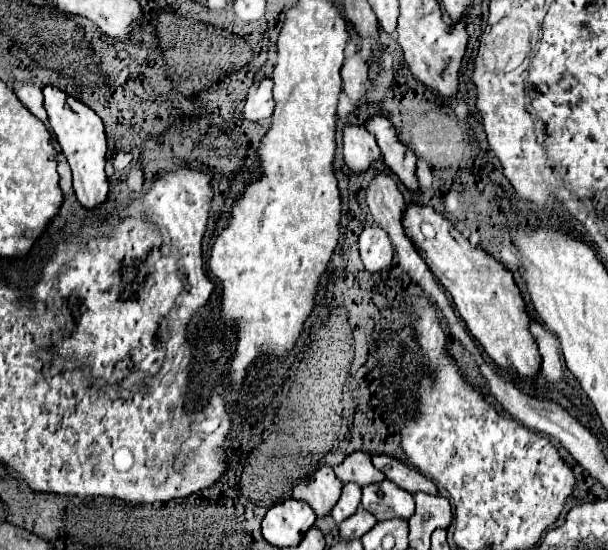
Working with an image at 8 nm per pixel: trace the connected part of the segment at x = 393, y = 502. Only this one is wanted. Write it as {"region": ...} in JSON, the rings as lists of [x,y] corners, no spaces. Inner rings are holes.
{"region":[[[386,479],[382,483],[362,487],[362,507],[378,521],[394,517],[410,519],[414,515],[414,497]]]}

